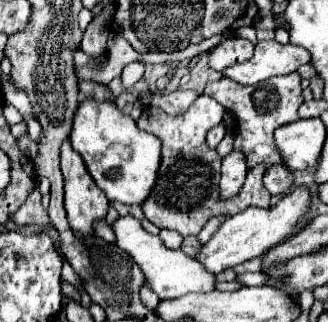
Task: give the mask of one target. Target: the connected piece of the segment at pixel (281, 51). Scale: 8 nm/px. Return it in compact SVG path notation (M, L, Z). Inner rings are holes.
M262 40L256 44L252 60L230 66L228 70L222 70L222 74L236 80L238 84L256 84L272 76L290 74L308 62L310 54L300 46L280 44L276 40Z

